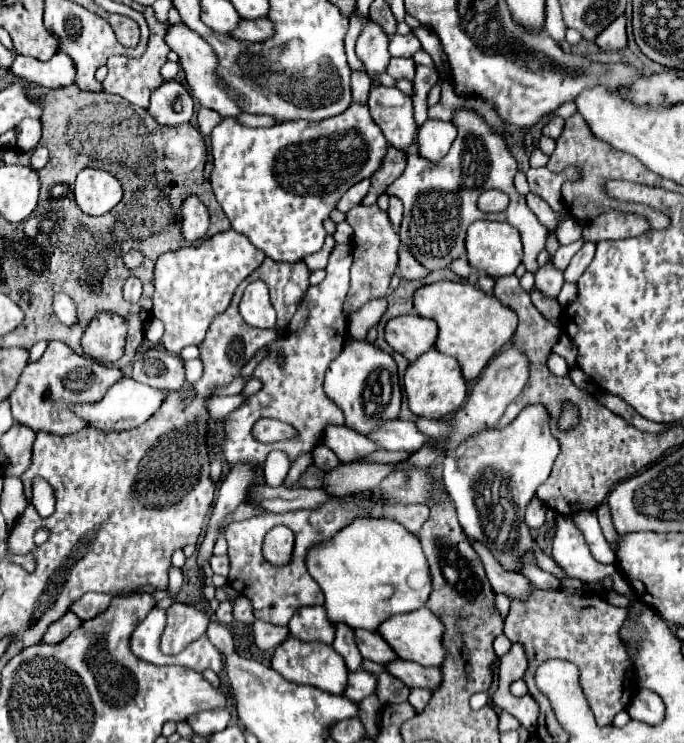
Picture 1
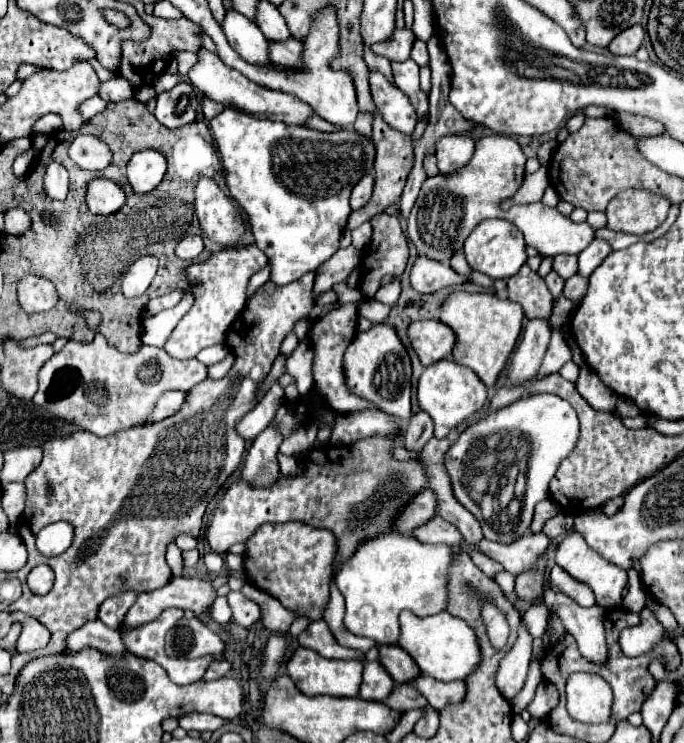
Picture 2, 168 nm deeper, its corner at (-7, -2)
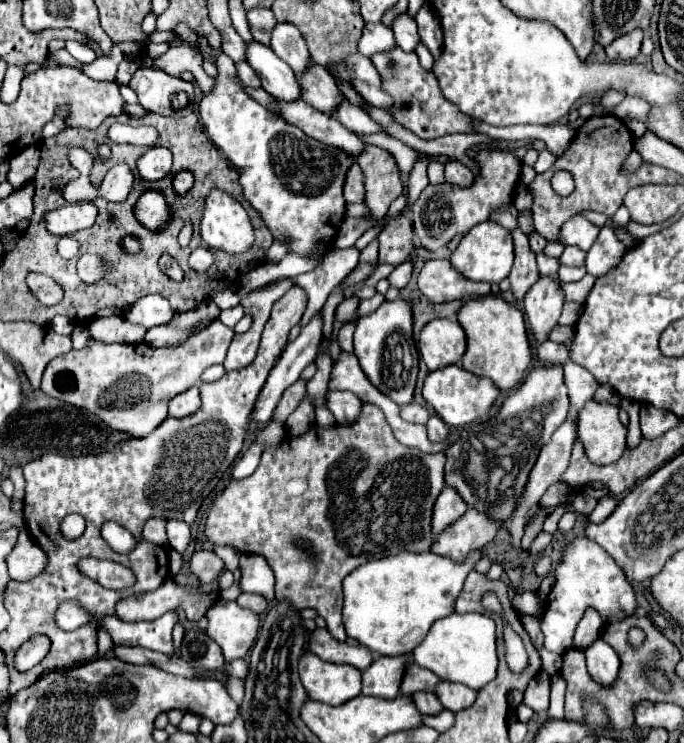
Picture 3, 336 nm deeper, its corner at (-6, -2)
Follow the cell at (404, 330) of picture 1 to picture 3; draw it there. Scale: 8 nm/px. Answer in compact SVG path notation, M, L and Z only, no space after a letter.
M439 318L427 324L419 334L419 352L431 372L461 362L465 350L467 336L457 320Z

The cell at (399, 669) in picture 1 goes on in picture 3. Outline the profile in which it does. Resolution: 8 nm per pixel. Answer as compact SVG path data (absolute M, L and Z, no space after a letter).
M441 682L439 690L435 690L435 694L443 702L443 706L453 712L469 708L477 698L477 690L471 690L463 684L453 684L453 682Z

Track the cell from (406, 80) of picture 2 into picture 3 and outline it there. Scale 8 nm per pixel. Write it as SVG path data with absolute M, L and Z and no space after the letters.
M395 46L389 52L379 52L371 56L373 66L377 68L381 76L381 88L393 98L393 106L387 110L391 118L401 124L403 128L411 130L415 136L423 140L441 138L445 134L475 134L471 130L471 116L459 112L455 104L447 102L439 90L439 82L431 70L425 70L419 64L419 58L415 52L405 52L399 46Z

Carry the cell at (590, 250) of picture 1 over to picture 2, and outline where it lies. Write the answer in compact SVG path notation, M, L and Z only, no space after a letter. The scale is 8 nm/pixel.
M594 240L588 248L584 248L578 254L578 274L590 276L594 272L594 268L604 260L604 256L608 256L610 252L612 252L612 248L608 242Z

